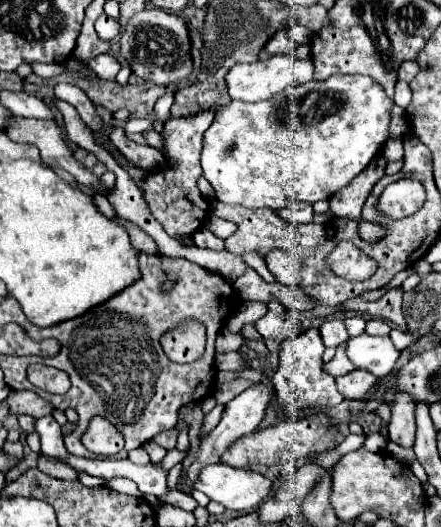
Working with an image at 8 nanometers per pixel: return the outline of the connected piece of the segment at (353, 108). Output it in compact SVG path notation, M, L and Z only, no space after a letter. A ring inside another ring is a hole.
M341 74L287 88L263 102L233 100L215 112L215 120L205 132L201 154L203 176L215 188L217 200L245 208L281 210L297 200L311 204L327 200L361 174L371 164L371 158L381 154L389 140L393 106L393 98L373 78Z

